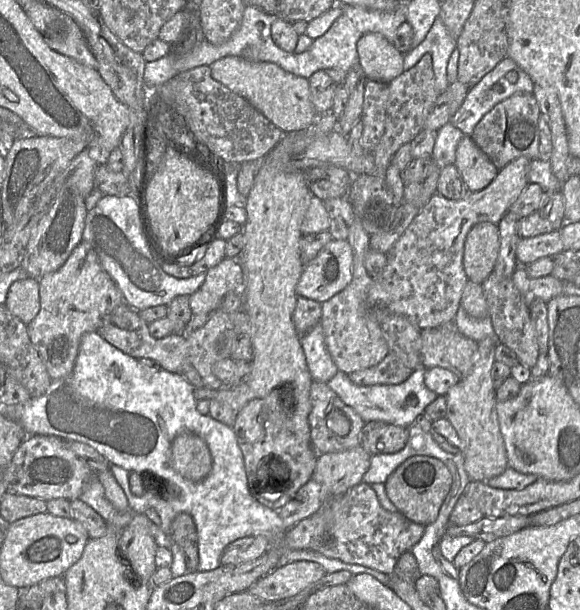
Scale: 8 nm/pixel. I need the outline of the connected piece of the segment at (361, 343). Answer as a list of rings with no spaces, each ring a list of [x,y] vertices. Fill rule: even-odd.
[[[355,216],[347,237],[353,255],[352,279],[343,290],[321,303],[320,324],[327,351],[337,369],[347,375],[377,365],[389,352],[380,324],[365,313],[365,298],[372,283],[371,276],[364,268],[369,239],[370,235],[365,231],[361,220]]]

